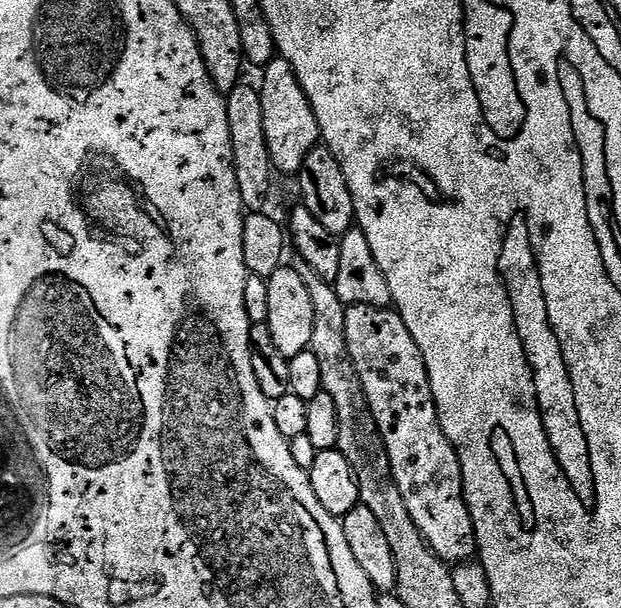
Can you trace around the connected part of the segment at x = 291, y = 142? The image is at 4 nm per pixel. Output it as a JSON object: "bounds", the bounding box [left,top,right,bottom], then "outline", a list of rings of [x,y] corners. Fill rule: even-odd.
{"bounds":[260,57,321,176],"outline":[[[275,57],[260,72],[261,104],[263,105],[263,133],[267,137],[267,153],[278,176],[293,175],[300,172],[303,161],[311,149],[321,143],[319,121],[307,101],[307,93],[295,77],[295,69],[286,59]]]}

